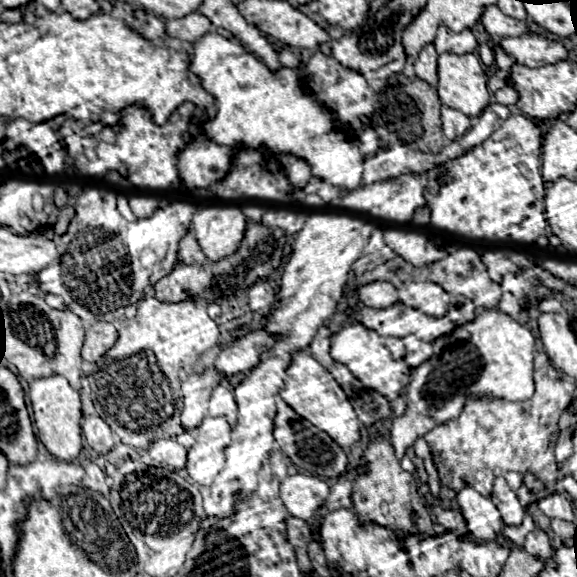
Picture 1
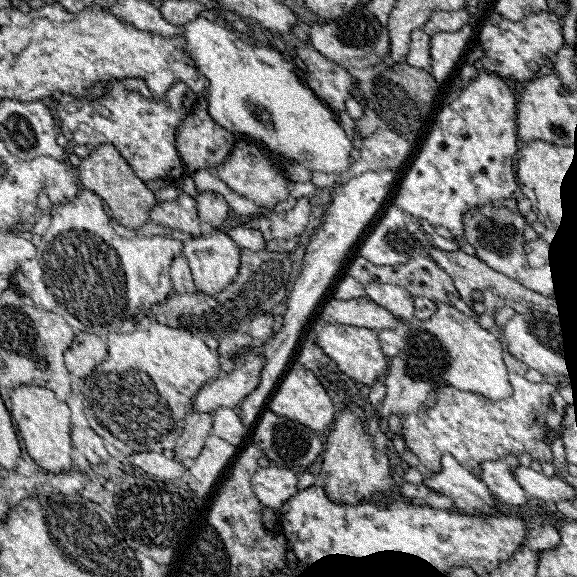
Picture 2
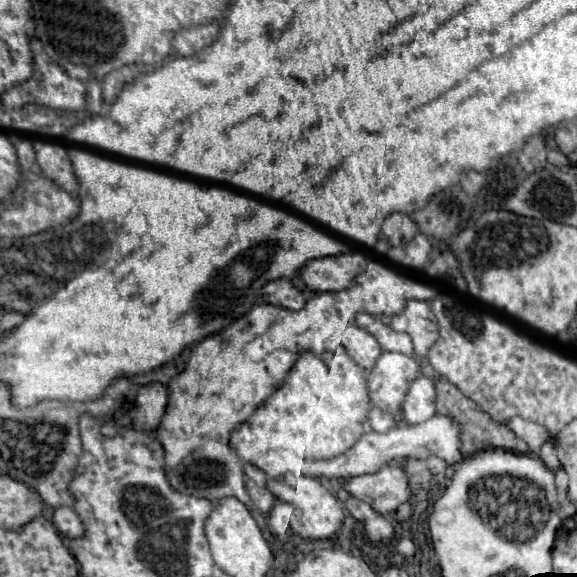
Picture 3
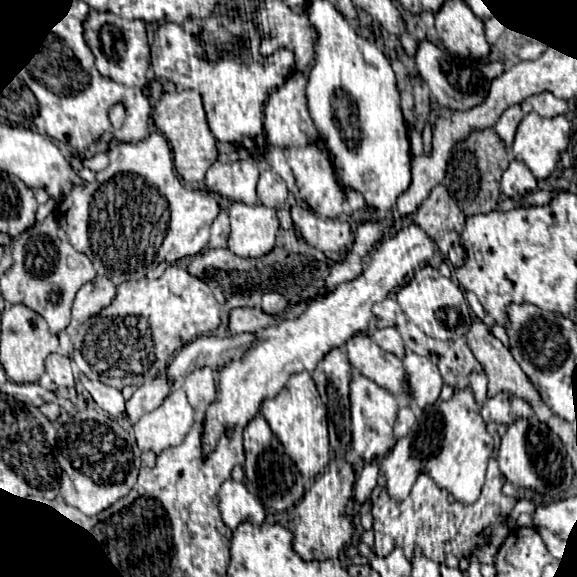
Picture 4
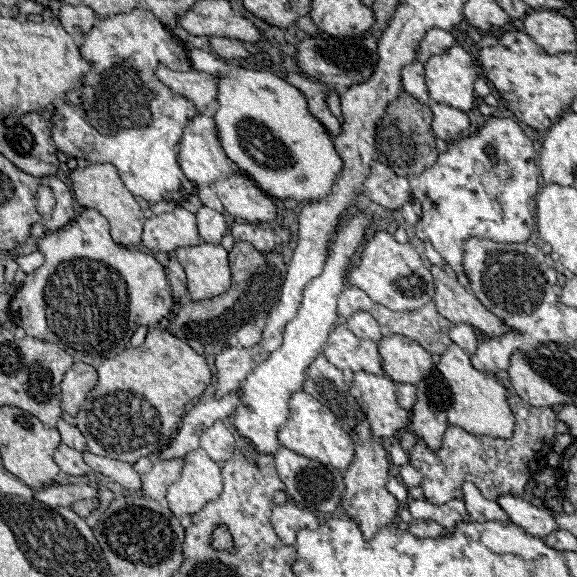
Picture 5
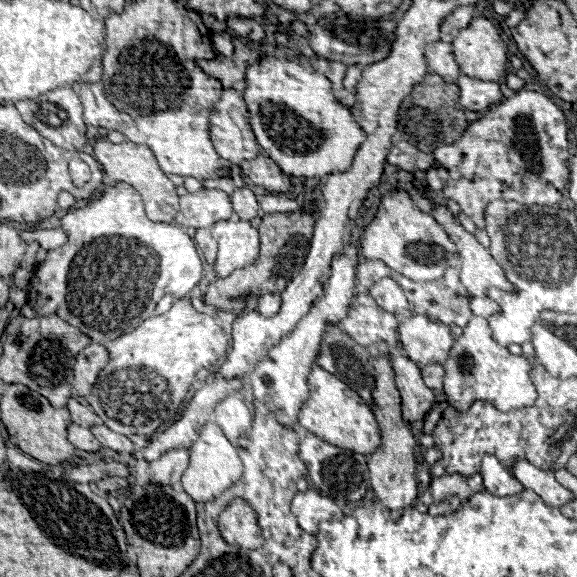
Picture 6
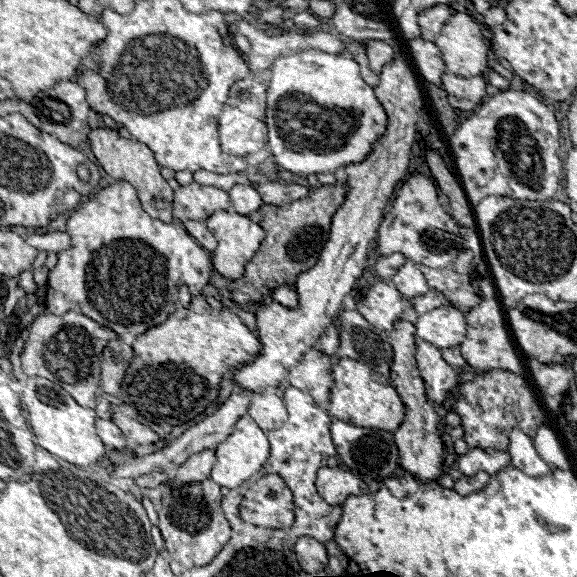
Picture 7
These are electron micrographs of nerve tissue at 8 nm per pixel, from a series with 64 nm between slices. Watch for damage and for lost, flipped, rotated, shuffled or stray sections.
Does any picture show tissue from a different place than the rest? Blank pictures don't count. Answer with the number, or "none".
3

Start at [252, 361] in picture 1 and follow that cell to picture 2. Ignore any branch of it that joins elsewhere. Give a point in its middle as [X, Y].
[229, 392]

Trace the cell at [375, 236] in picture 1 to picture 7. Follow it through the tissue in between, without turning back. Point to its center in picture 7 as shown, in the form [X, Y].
[386, 267]

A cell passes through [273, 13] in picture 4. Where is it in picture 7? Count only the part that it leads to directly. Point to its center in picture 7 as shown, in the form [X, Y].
[266, 50]

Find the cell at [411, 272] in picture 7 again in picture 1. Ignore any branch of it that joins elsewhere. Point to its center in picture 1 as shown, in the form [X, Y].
[376, 295]

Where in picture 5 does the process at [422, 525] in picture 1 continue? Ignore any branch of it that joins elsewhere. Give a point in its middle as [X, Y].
[366, 500]

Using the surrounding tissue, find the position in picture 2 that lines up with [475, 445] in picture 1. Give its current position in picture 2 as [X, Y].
[462, 434]

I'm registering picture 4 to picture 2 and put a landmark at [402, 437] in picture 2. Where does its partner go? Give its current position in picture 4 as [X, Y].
[371, 523]

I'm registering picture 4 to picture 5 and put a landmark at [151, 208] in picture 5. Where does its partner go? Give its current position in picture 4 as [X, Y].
[221, 149]

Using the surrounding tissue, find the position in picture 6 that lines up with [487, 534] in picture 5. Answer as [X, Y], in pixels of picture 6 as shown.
[508, 510]

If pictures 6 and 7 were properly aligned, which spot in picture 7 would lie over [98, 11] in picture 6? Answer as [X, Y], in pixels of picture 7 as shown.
[102, 7]

